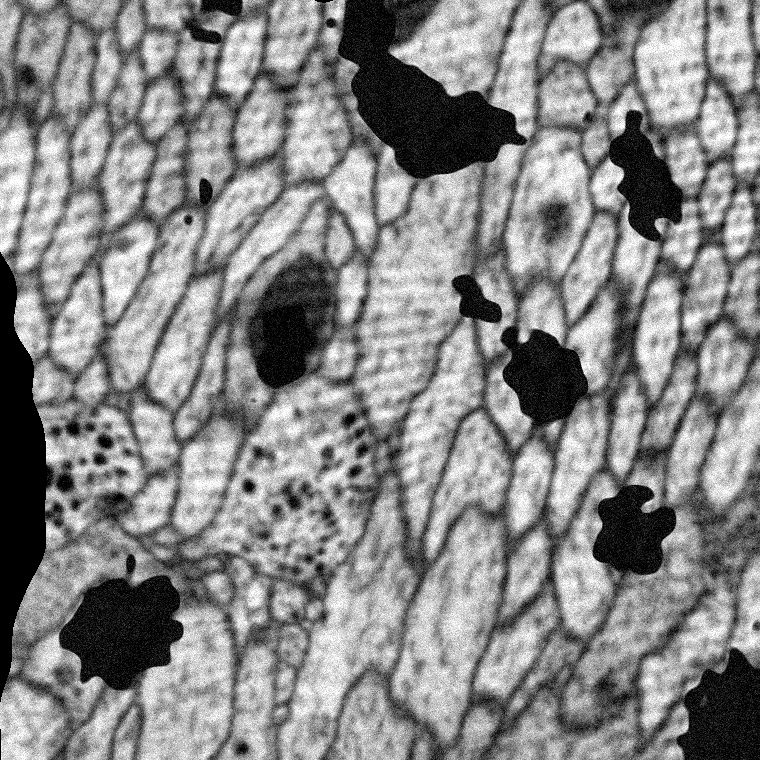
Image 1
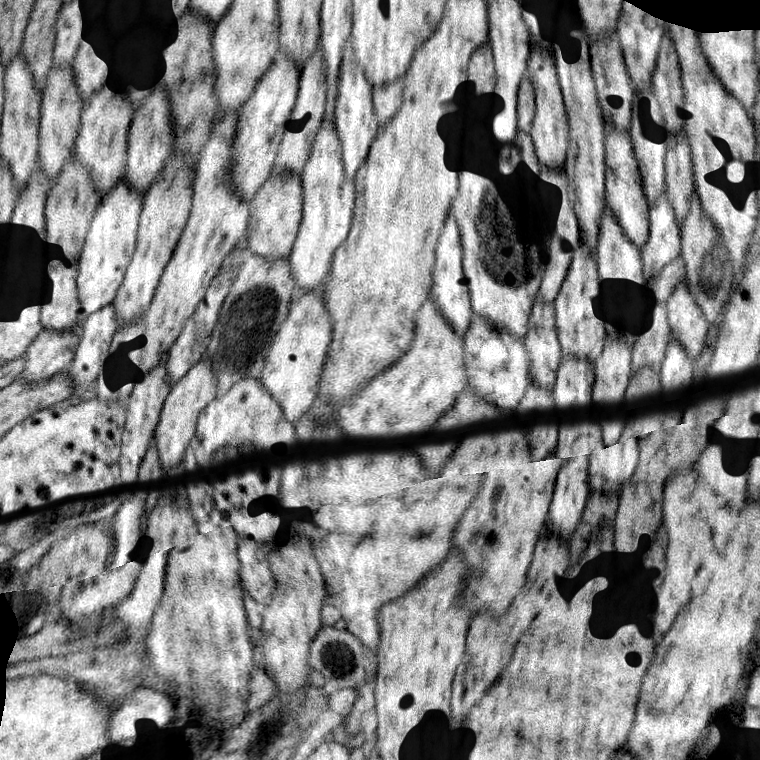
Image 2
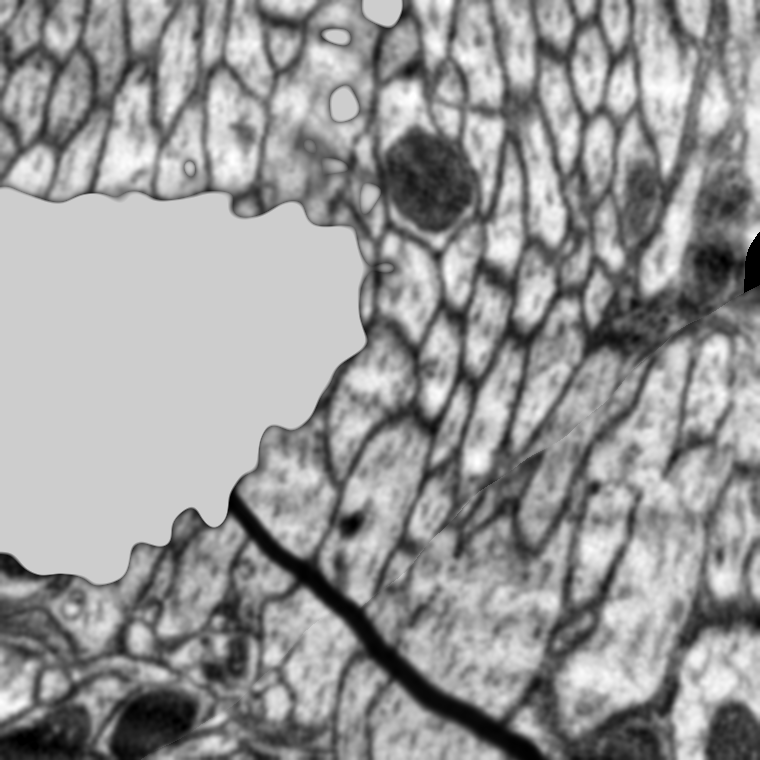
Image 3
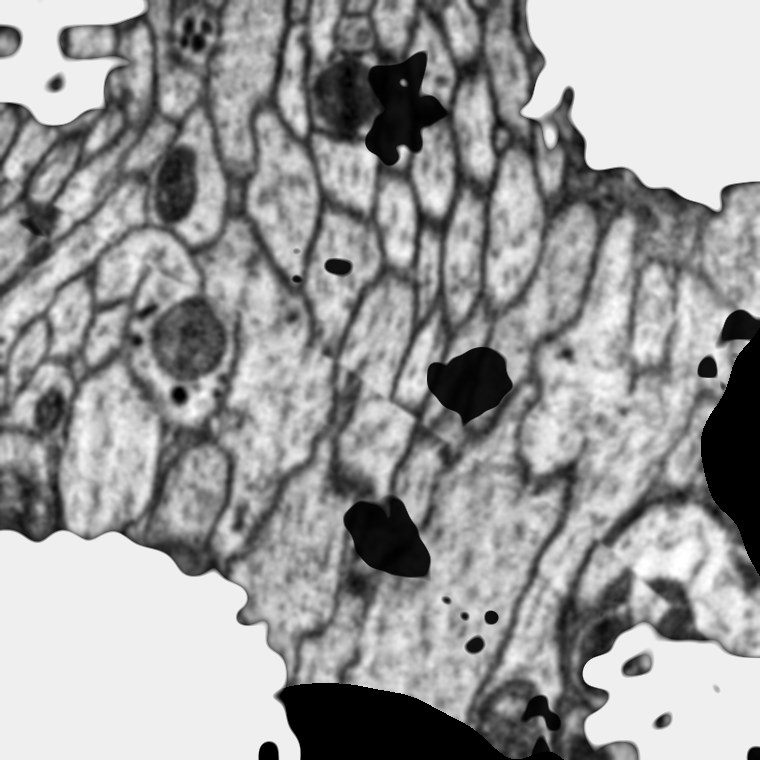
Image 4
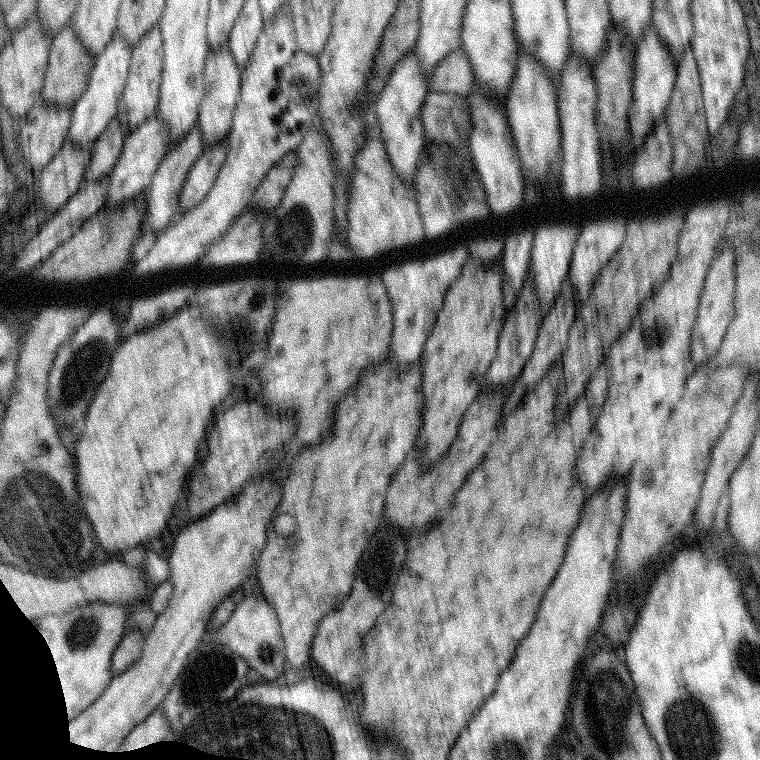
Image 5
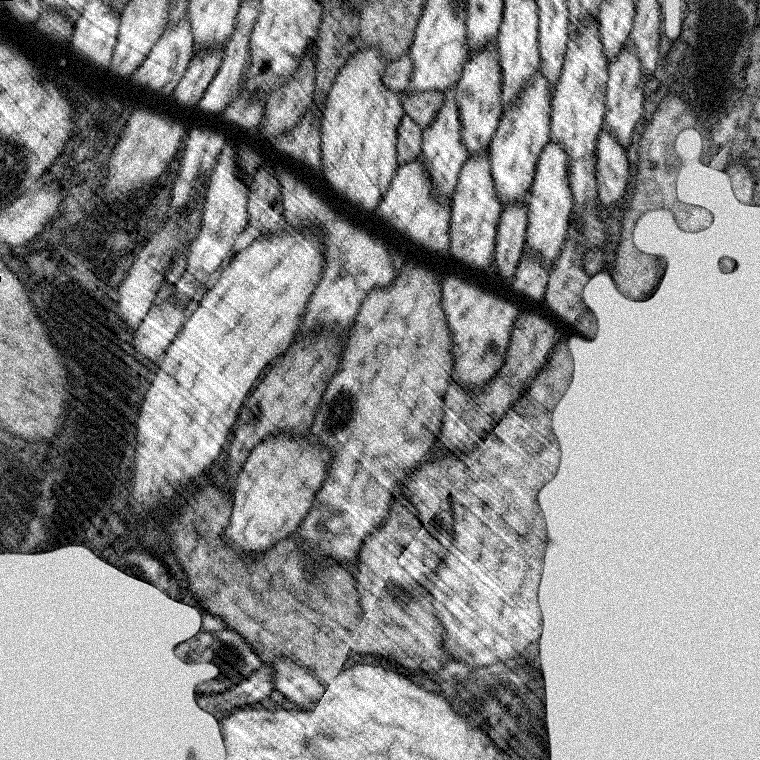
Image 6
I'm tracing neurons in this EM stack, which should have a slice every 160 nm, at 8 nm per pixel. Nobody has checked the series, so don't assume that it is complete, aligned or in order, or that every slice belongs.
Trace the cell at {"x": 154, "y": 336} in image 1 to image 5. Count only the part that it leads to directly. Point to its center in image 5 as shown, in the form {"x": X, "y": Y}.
{"x": 144, "y": 89}

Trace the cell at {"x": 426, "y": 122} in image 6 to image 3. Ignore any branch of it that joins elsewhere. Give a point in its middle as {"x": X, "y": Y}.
{"x": 450, "y": 88}

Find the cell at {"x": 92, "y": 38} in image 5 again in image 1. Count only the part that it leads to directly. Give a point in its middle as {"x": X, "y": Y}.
{"x": 132, "y": 158}

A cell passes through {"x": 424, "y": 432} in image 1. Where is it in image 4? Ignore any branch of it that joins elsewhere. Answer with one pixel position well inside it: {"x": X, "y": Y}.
{"x": 284, "y": 197}

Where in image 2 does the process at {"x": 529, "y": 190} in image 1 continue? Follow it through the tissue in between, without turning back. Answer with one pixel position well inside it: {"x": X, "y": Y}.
{"x": 510, "y": 38}

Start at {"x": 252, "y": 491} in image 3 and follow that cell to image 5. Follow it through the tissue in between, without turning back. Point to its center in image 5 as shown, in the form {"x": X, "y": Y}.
{"x": 336, "y": 319}

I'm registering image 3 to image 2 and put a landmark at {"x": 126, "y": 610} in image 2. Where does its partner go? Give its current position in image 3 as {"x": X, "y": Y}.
{"x": 41, "y": 600}

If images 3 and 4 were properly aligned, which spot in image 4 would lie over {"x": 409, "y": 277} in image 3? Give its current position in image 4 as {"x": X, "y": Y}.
{"x": 349, "y": 192}

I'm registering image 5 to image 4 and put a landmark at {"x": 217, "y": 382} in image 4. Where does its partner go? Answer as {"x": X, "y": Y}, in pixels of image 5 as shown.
{"x": 257, "y": 379}

